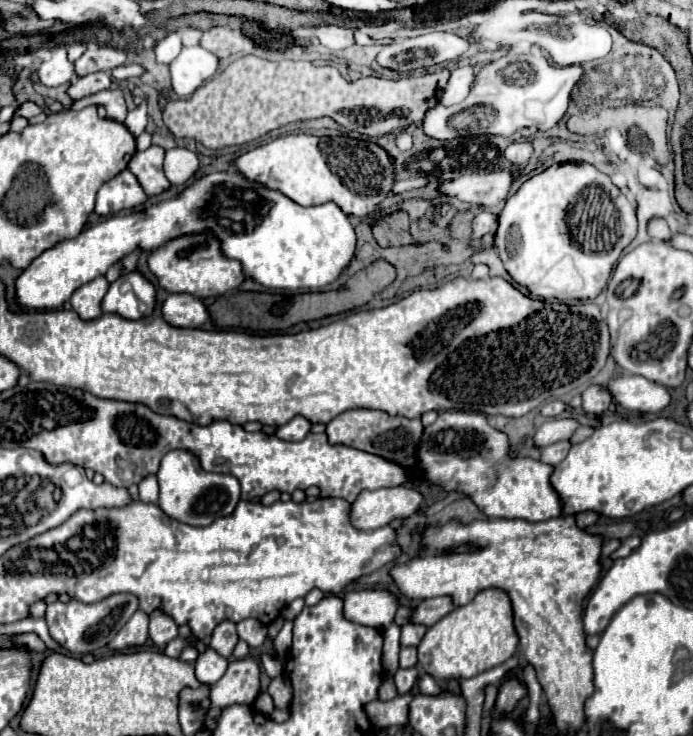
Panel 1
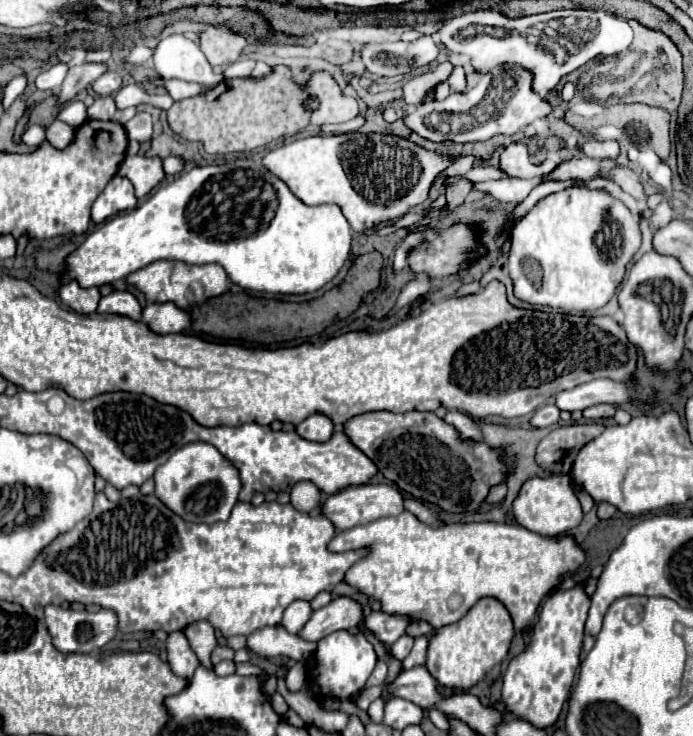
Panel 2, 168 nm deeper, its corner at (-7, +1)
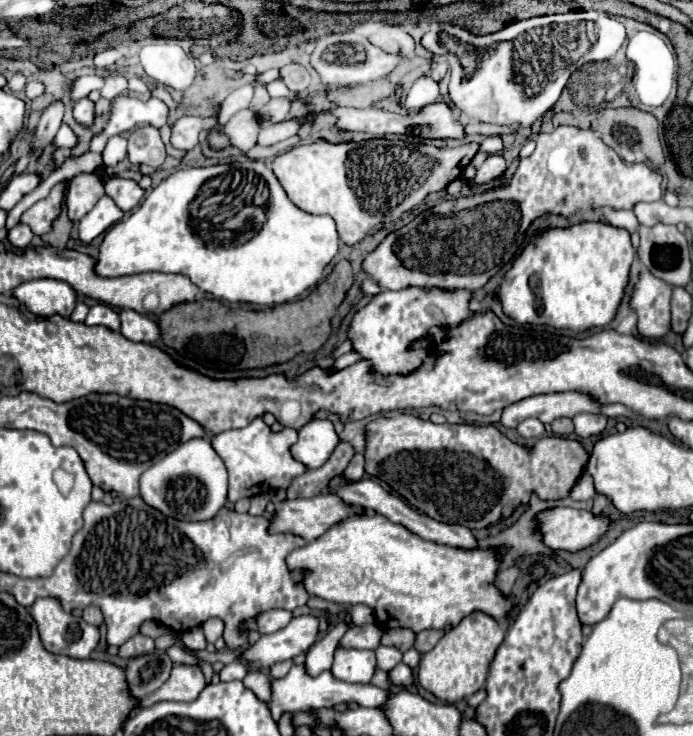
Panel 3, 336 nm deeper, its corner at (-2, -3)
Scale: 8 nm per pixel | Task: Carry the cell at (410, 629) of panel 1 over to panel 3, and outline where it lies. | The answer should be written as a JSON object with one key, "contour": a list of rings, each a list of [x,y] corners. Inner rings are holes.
{"contour":[[[379,646],[375,650],[375,654],[377,654],[377,668],[379,670],[395,668],[401,662],[401,656],[403,656],[397,648],[391,648],[391,646]]]}

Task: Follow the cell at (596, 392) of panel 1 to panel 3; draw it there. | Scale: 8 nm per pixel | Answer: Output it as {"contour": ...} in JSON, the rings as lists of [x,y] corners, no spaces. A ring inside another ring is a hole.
{"contour":[[[577,414],[577,416],[573,416],[573,424],[575,424],[577,436],[581,436],[581,438],[597,436],[605,430],[607,416],[603,416],[603,414]]]}

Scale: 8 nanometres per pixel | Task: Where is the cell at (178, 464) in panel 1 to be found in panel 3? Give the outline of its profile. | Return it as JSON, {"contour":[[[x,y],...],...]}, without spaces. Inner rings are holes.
{"contour":[[[193,438],[143,472],[141,498],[177,520],[211,520],[227,502],[227,468],[207,438]]]}

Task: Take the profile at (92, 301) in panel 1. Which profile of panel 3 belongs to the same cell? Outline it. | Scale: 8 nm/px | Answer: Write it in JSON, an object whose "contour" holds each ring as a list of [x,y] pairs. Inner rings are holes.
{"contour":[[[53,278],[23,282],[17,286],[17,290],[13,290],[13,296],[17,296],[17,300],[23,302],[33,314],[43,318],[53,314],[69,318],[77,304],[77,292],[71,288],[71,284]]]}

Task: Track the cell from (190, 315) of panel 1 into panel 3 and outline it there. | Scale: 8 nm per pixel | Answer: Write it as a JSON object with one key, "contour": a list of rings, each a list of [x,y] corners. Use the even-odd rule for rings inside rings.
{"contour":[[[121,310],[121,334],[133,342],[153,344],[161,338],[161,328],[155,318],[139,314],[135,310]]]}

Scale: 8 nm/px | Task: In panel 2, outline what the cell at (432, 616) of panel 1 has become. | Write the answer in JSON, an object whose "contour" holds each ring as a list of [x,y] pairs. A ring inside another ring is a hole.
{"contour":[[[376,610],[364,618],[364,628],[370,630],[378,642],[394,644],[404,634],[404,630],[410,622],[412,620],[408,616],[388,616],[388,614]]]}

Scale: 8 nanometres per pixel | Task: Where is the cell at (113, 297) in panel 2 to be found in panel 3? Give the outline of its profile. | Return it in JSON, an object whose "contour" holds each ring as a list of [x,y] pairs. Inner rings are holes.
{"contour":[[[95,304],[95,306],[89,308],[85,324],[89,324],[89,326],[101,324],[101,326],[107,326],[107,328],[117,332],[119,330],[119,314],[109,304]]]}

